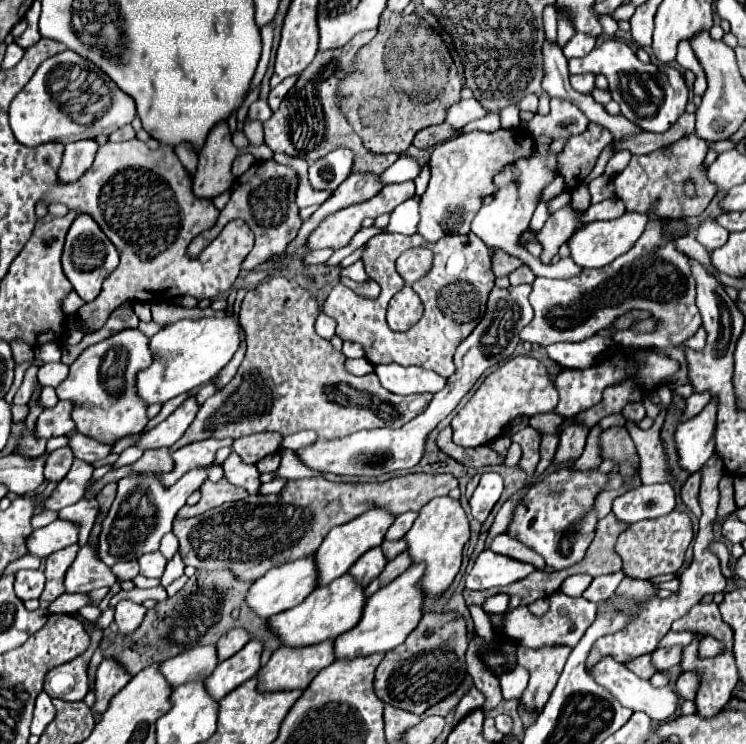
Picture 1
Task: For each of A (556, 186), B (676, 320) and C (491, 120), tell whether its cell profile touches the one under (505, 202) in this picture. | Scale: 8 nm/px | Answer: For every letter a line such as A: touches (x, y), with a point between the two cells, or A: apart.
A: touches (544, 187)
B: touches (560, 277)
C: apart

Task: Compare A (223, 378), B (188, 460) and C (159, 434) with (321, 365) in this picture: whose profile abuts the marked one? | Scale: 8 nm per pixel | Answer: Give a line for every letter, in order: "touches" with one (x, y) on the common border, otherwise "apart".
A: touches (240, 363)
B: touches (202, 439)
C: touches (188, 427)

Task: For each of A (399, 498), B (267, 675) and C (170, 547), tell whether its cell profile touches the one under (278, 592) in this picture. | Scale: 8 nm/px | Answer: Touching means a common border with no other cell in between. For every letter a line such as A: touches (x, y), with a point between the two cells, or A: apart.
A: touches (284, 564)
B: apart
C: apart

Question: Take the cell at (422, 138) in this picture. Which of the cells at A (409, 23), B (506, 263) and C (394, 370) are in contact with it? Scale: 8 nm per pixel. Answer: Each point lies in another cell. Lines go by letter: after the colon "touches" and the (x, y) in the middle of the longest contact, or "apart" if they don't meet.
A: touches (425, 128)
B: apart
C: apart

